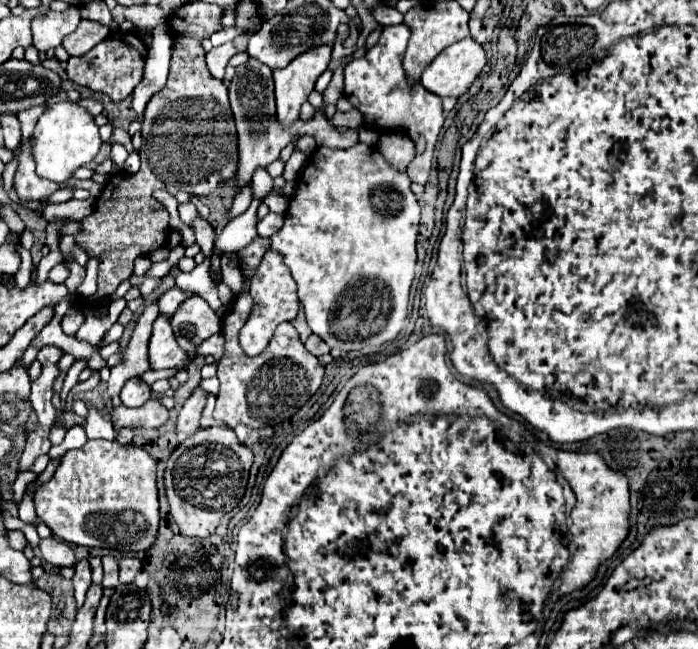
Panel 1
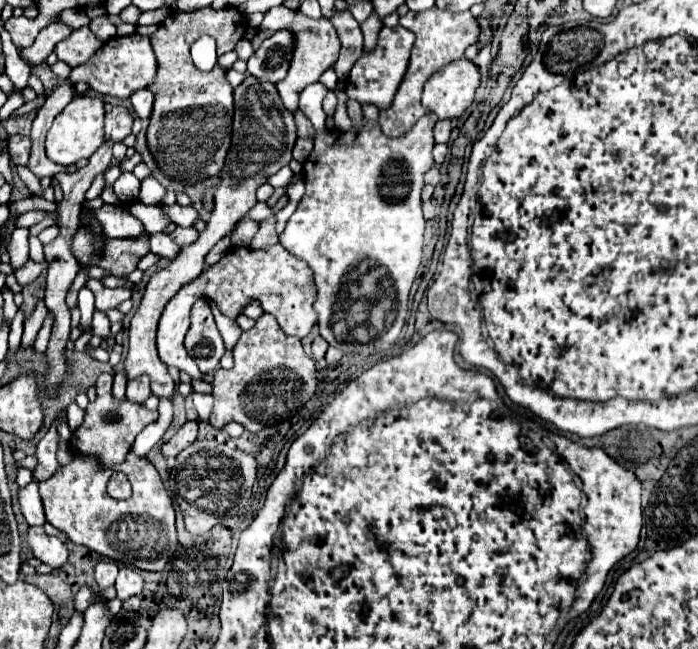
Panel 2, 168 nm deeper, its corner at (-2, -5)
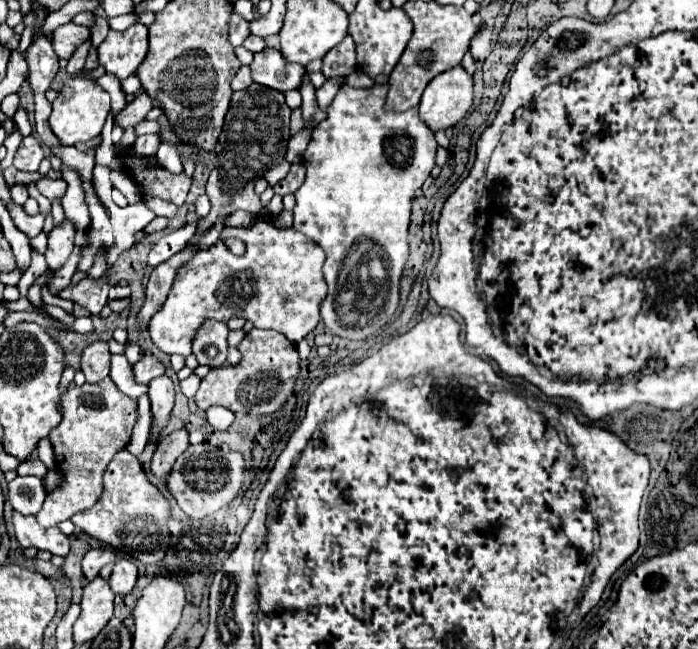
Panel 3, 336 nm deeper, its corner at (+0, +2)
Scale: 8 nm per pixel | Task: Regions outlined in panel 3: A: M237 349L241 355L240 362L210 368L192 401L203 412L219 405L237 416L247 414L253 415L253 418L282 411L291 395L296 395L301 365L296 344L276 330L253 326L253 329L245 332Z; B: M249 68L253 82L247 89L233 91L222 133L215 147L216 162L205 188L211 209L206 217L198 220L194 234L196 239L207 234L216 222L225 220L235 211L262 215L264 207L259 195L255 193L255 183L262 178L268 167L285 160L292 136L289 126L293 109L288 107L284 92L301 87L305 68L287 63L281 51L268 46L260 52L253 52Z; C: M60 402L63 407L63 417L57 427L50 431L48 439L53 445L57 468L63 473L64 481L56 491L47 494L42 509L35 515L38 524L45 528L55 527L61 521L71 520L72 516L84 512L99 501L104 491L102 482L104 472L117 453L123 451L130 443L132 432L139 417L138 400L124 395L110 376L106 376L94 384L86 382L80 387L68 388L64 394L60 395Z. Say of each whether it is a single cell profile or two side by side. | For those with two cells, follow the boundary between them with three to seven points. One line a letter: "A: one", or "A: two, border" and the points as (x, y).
A: one
B: two, border (253, 82), (259, 82), (283, 92)
C: one

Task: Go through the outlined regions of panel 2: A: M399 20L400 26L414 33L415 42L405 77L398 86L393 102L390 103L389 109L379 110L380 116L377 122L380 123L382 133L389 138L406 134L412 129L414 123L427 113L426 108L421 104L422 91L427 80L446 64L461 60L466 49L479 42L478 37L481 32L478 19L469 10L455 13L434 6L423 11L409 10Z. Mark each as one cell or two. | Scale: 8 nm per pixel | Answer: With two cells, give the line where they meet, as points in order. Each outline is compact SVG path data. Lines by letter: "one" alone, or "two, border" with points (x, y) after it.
A: one

